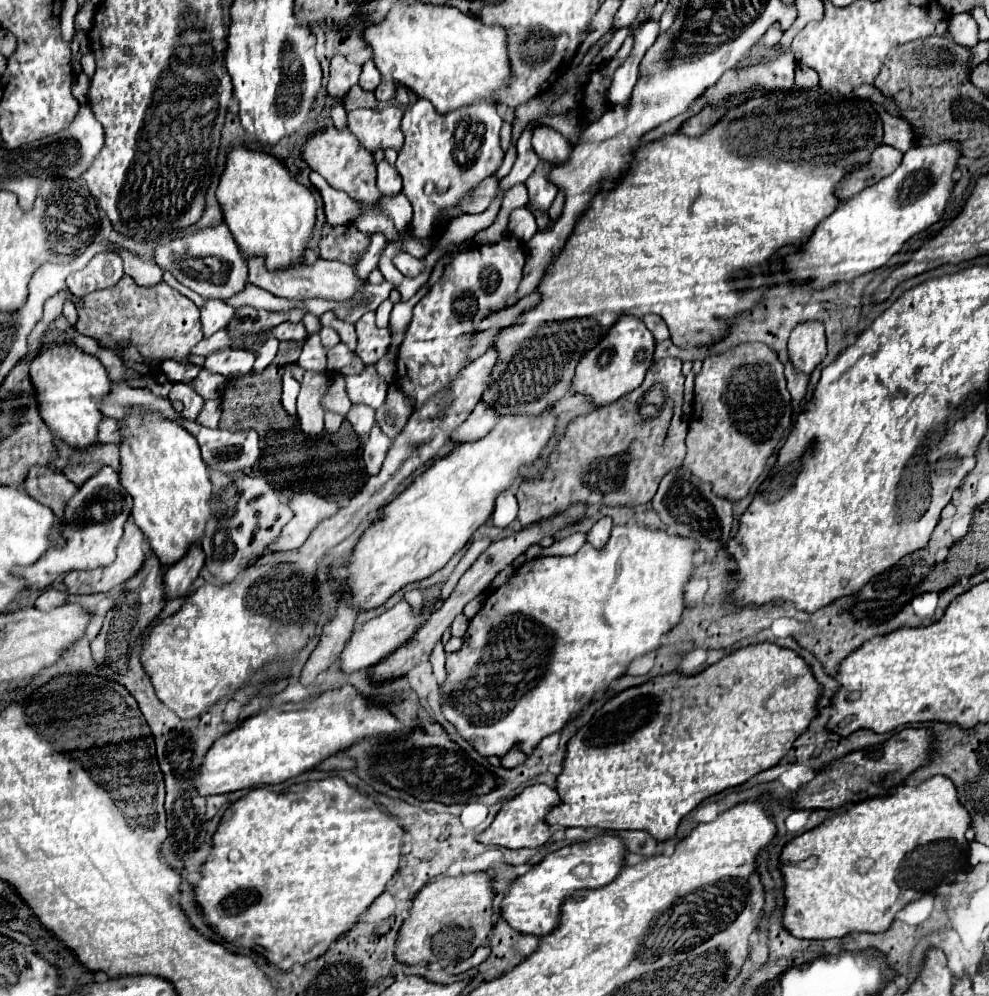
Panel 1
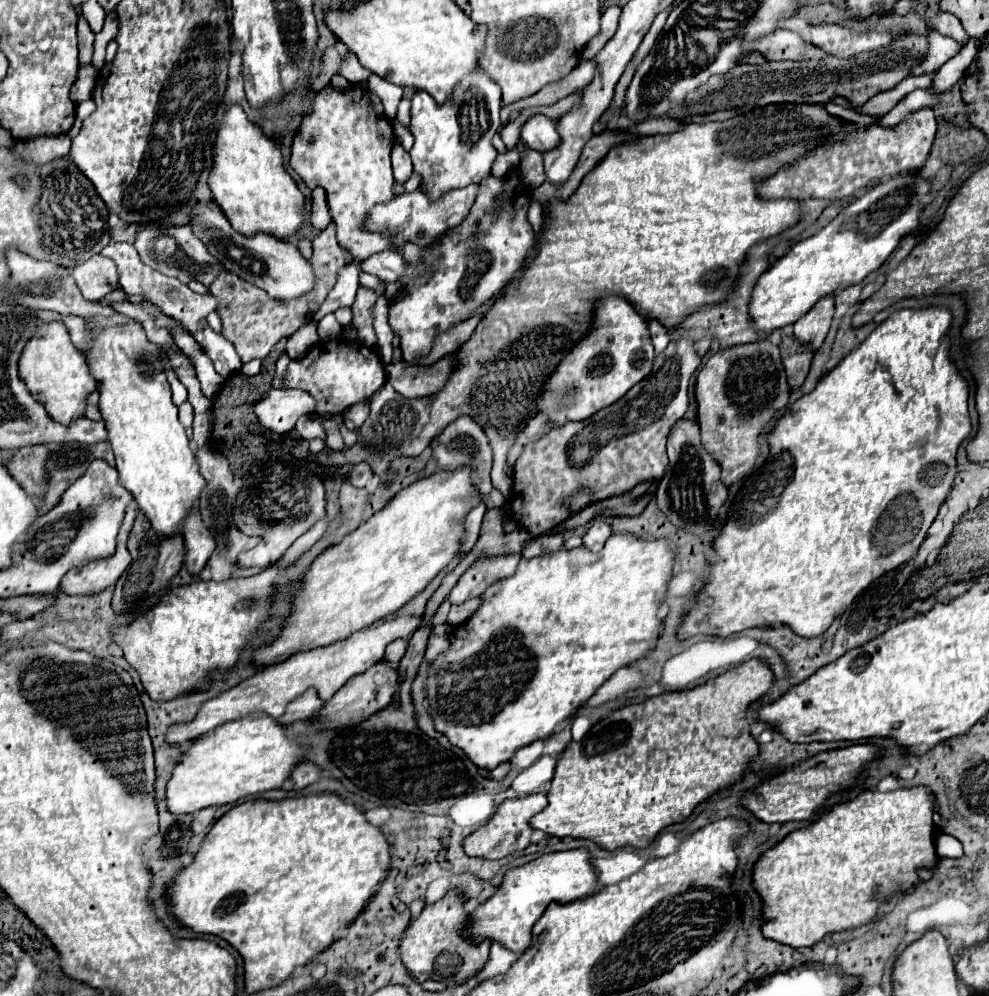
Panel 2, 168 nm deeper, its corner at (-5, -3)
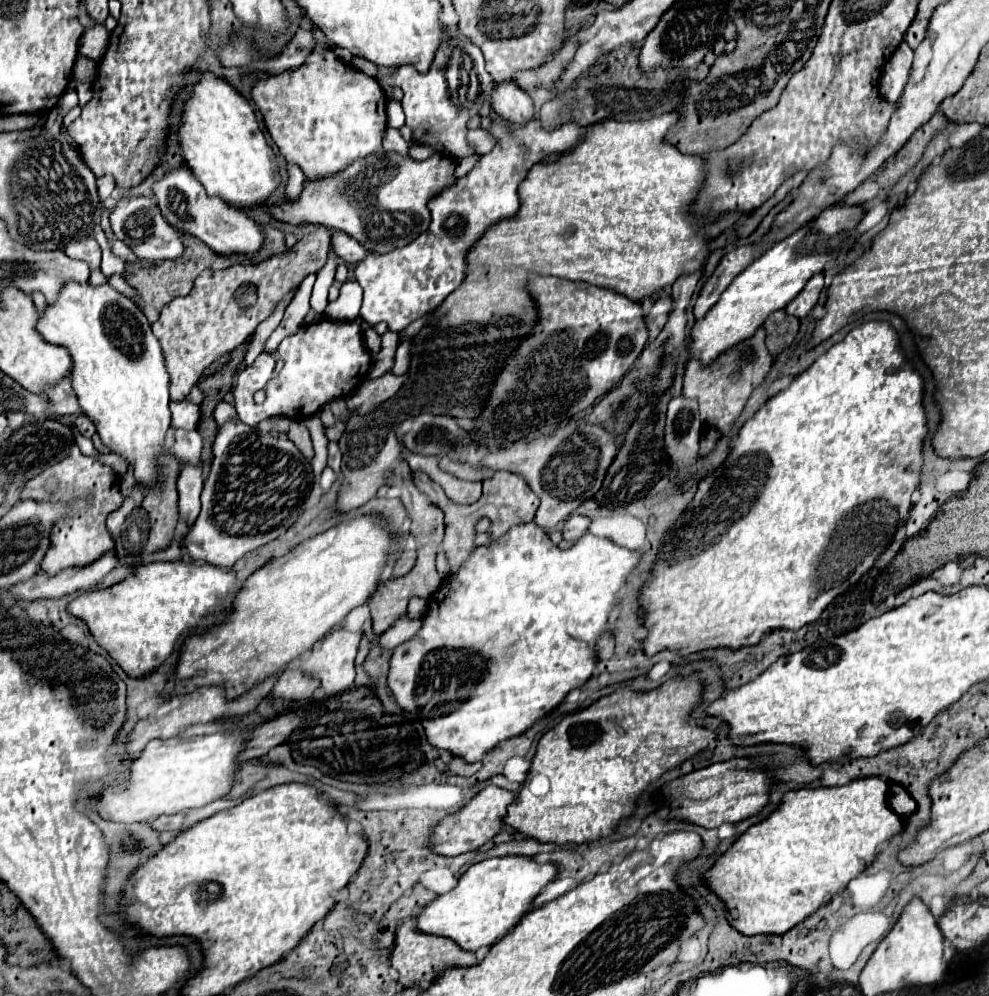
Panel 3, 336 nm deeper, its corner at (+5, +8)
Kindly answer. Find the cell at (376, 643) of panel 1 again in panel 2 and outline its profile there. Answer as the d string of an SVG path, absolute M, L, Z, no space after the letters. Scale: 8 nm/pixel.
M398 617L392 621L386 621L378 627L370 627L370 629L362 629L352 633L348 639L338 641L334 645L328 647L318 647L318 649L310 649L310 651L302 651L292 655L290 659L266 667L258 673L254 673L252 677L240 681L238 685L234 685L232 689L220 693L218 697L208 699L196 713L196 717L190 723L182 723L182 725L172 725L166 731L166 741L170 745L180 745L184 741L190 741L226 721L234 721L240 717L246 717L250 713L266 713L268 717L278 719L280 715L284 715L286 705L300 697L308 687L314 687L318 697L322 701L332 699L332 695L354 675L364 673L368 667L372 667L374 663L378 663L384 655L384 649L390 641L400 639L400 637L408 637L412 635L412 621L406 621L406 617Z

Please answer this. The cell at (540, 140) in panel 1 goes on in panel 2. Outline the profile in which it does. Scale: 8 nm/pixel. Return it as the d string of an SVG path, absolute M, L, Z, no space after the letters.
M532 115L520 129L520 139L540 153L554 149L560 143L556 123L546 115Z

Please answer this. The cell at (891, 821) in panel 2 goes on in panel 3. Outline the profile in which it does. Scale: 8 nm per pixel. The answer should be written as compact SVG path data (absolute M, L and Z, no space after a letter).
M860 778L860 780L852 780L850 784L844 784L844 786L836 786L836 788L816 788L816 790L810 790L810 788L804 788L804 790L796 790L796 792L788 792L784 798L782 798L782 806L770 816L766 818L764 822L756 824L756 826L750 826L734 844L732 848L714 864L714 868L706 874L706 880L708 880L708 886L718 894L720 900L724 900L728 904L728 910L730 910L730 918L728 922L742 934L748 934L748 936L754 936L754 934L786 934L788 930L792 930L794 926L798 926L800 922L804 922L808 916L812 916L818 908L826 906L834 896L842 894L848 886L848 882L852 878L856 878L858 874L862 874L878 856L876 848L878 844L882 842L888 842L892 840L896 834L902 832L902 818L890 808L890 802L888 802L888 796L890 796L890 784L882 778Z

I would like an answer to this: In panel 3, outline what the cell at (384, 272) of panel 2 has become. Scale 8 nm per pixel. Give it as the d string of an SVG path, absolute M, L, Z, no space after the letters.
M334 232L332 234L332 246L334 246L336 254L346 264L358 264L358 262L362 262L370 254L362 244L354 242L354 238L350 238L348 234L342 234L342 232Z

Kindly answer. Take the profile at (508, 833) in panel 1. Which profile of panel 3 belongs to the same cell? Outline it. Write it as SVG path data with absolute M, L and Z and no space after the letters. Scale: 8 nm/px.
M492 784L486 786L462 810L458 810L456 814L444 818L440 824L436 824L432 828L432 848L438 854L444 854L444 856L458 856L458 854L466 854L466 852L478 850L484 842L488 842L496 834L500 834L500 830L504 828L502 818L506 816L506 808L510 804L514 804L516 800L518 800L516 792L510 792L506 788L492 786Z

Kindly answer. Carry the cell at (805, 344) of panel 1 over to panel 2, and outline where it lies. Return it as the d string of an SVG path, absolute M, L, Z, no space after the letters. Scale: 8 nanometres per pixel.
M826 295L804 317L800 317L800 321L796 321L794 335L800 341L810 343L816 351L826 339L832 315L834 315L834 297Z

